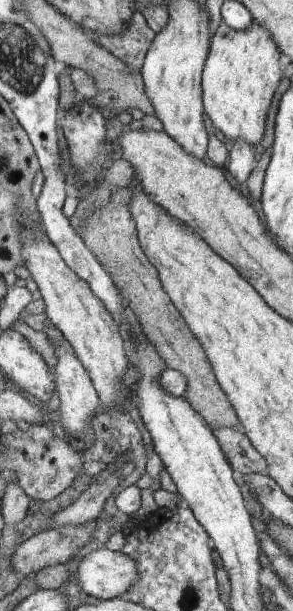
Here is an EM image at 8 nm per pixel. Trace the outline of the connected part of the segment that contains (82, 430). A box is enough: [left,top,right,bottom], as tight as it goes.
[43,319,100,443]

